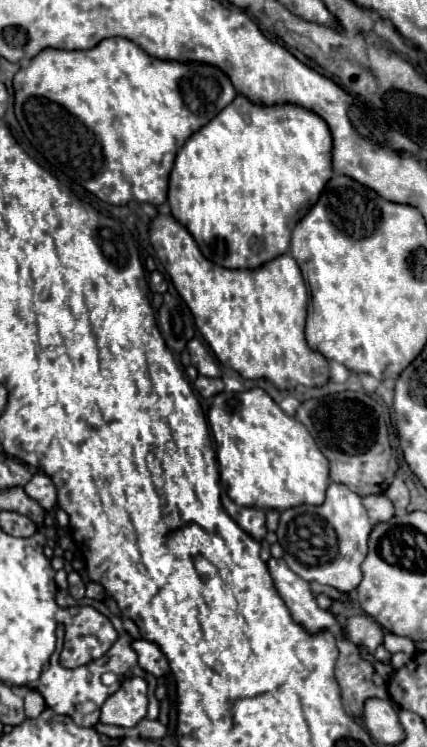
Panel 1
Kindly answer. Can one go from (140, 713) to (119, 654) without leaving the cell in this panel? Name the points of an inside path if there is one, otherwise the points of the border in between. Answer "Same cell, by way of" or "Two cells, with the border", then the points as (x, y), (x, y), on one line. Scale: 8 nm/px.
Two cells, with the border (125, 675), (143, 677), (148, 682), (148, 692)

